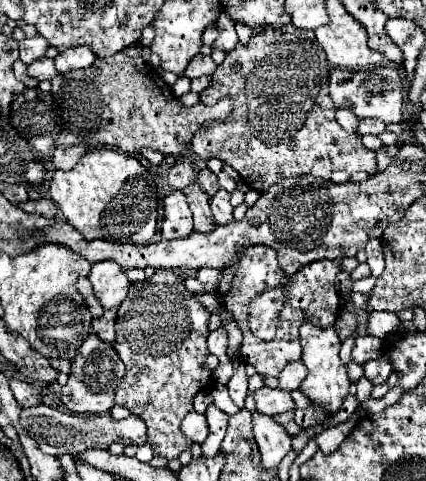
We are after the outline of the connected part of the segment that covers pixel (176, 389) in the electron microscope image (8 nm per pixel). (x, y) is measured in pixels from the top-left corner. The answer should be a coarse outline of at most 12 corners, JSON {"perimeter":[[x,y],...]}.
{"perimeter":[[172,271],[132,283],[114,349],[116,405],[154,455],[212,383],[206,307]]}

